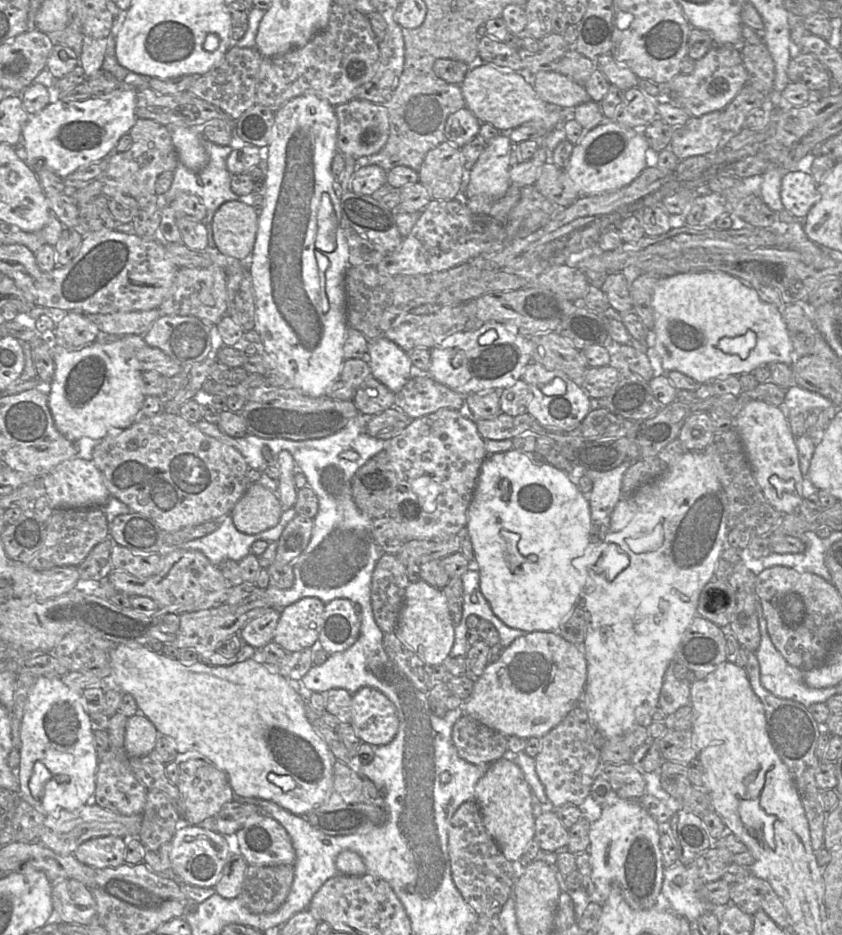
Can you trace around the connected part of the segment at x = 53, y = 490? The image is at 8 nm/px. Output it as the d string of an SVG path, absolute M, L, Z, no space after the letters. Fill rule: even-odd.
M74 457L55 466L40 479L42 492L48 498L52 509L102 507L110 494L103 476L92 460Z

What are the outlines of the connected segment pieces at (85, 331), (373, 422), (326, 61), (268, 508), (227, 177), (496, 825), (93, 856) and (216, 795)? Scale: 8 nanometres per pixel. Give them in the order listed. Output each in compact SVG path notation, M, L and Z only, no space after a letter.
M69 311L54 328L54 344L67 350L78 350L96 341L100 330L79 311Z
M393 406L368 420L365 430L370 436L386 441L398 435L410 420L403 411Z
M333 3L327 27L306 45L294 48L280 56L262 58L257 78L256 104L276 112L287 101L304 94L315 94L333 107L344 104L354 99L357 88L372 78L378 57L379 43L375 40L367 15L356 8Z
M251 483L230 514L239 532L253 535L276 526L282 512L283 506L275 492Z
M201 135L202 144L208 155L208 164L199 173L195 173L185 167L182 163L178 163L173 173L173 182L170 189L160 197L160 205L169 205L179 193L188 193L196 195L206 208L206 217L203 221L207 229L208 236L208 249L217 250L213 238L212 220L218 208L228 201L240 201L245 205L253 207L254 197L253 193L245 196L238 196L231 190L231 177L232 175L226 167L226 159L234 149L231 146L219 146L208 141Z
M504 757L491 763L475 785L474 801L481 812L485 829L504 857L510 862L519 861L535 836L536 819L532 809L532 791L520 767Z
M111 835L89 839L73 854L79 862L94 868L118 867L125 863L126 839Z
M201 759L182 762L179 764L179 770L179 780L176 786L184 804L183 823L213 830L213 819L226 803L233 801L234 791L227 775Z

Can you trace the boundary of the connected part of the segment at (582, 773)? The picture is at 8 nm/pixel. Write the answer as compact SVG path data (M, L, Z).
M567 715L541 738L541 749L535 760L535 770L553 809L572 804L579 806L590 794L600 764L600 752L588 734L585 724L575 715Z

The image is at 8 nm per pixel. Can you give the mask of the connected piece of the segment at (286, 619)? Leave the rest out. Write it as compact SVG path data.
M305 597L283 608L273 641L290 652L318 646L324 607L320 599Z

